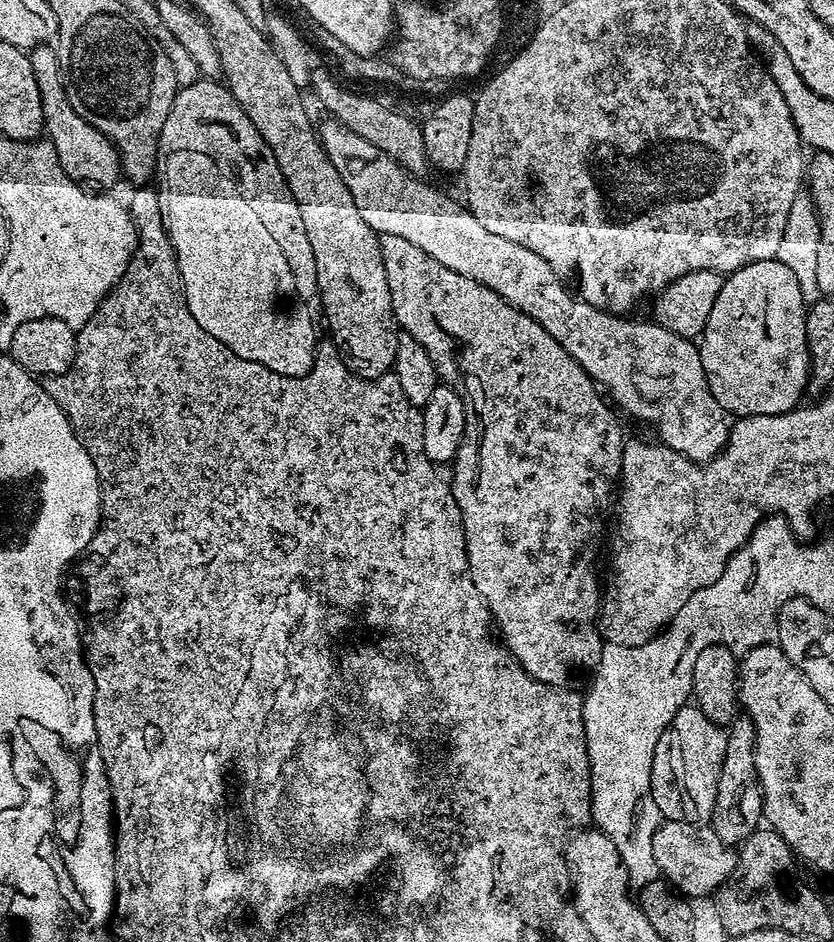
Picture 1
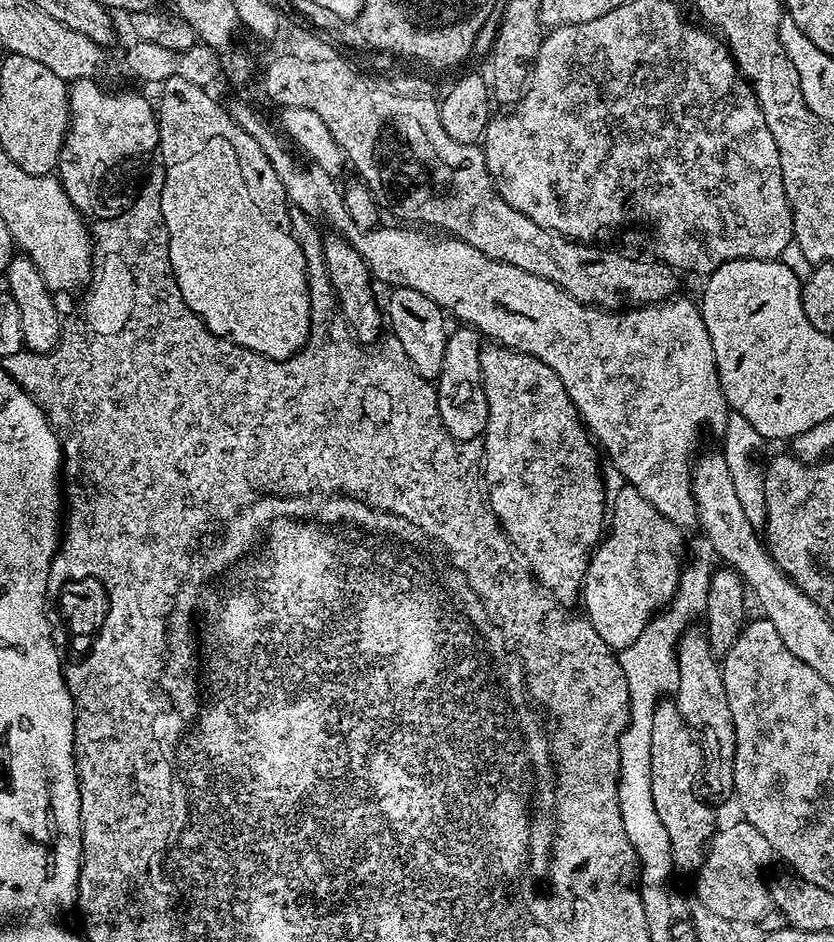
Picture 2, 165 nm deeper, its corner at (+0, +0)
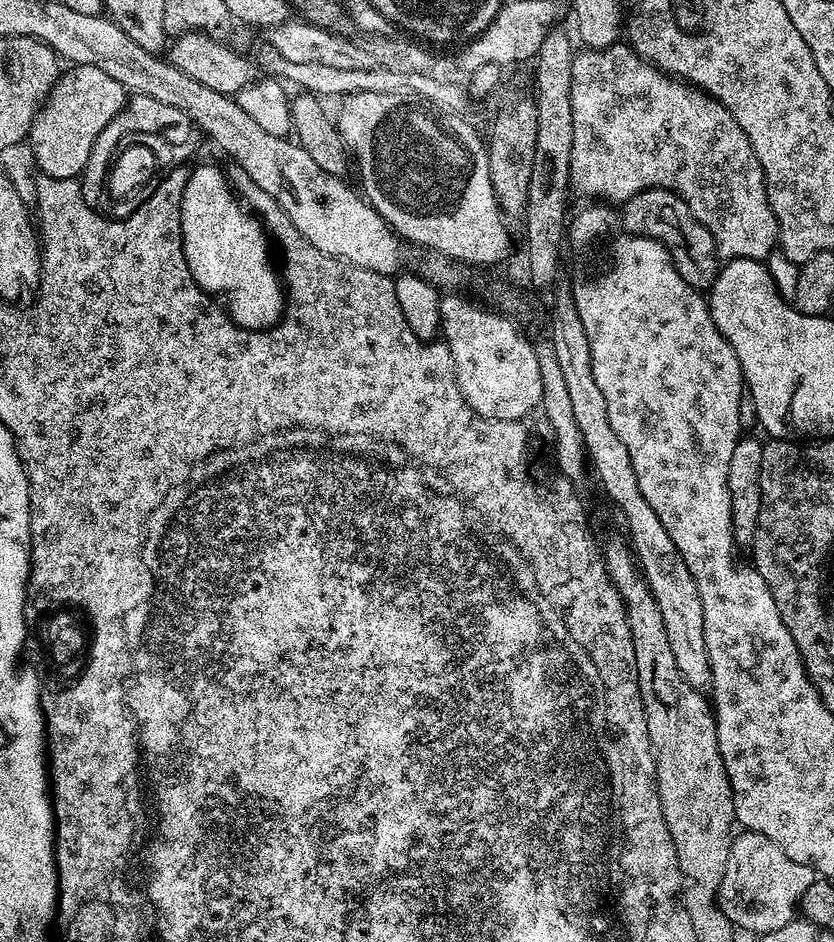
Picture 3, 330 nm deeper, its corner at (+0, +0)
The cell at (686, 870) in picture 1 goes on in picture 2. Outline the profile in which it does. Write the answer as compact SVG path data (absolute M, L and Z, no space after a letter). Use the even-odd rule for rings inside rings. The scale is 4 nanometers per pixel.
M737 822L737 824L730 825L729 828L721 827L712 837L704 862L695 873L697 896L695 899L708 910L714 910L714 914L731 920L737 926L752 924L755 920L762 919L768 912L767 876L772 860L774 861L774 853L770 842L766 842L766 838L762 838L762 834L758 834L758 830L754 830L754 826Z

